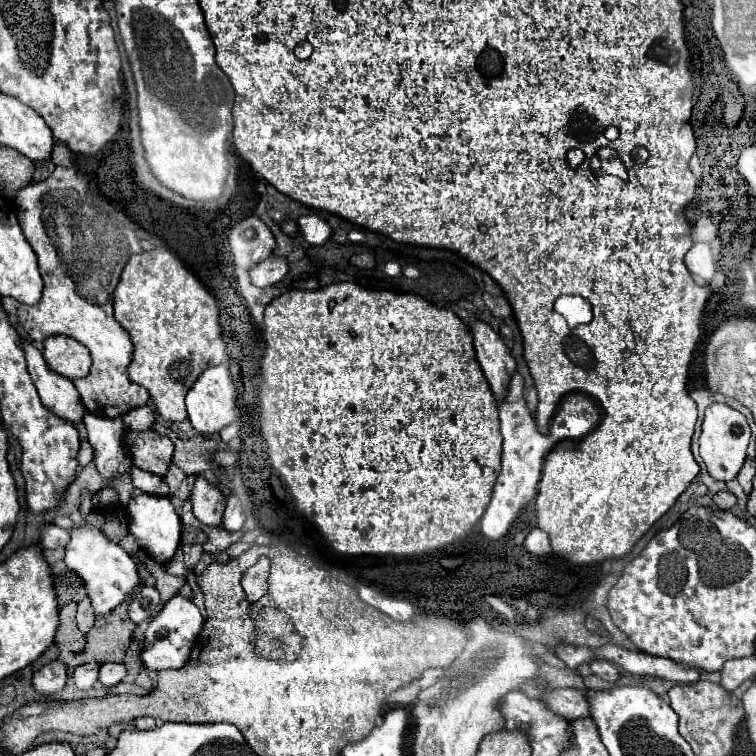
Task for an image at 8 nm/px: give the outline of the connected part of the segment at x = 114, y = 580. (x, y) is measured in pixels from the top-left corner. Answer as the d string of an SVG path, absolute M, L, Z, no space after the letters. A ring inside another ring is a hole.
M85 521L83 525L73 525L69 529L71 541L65 545L65 565L75 571L83 581L85 589L91 597L91 605L95 609L95 615L111 613L131 591L135 591L135 563L129 553L119 547L117 543L111 543L105 533L101 533L99 527Z

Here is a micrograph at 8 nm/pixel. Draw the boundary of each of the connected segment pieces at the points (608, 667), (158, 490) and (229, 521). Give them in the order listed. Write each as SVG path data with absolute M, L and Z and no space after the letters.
M603 659L601 661L591 661L589 667L591 667L593 675L597 675L597 677L609 681L609 683L615 683L619 679L619 673L617 673L615 665L609 663L609 661L603 661Z
M131 467L131 477L133 477L133 485L143 491L143 493L151 493L151 495L169 495L169 487L165 483L163 477L153 475L153 473L145 473L139 471L137 467Z
M231 495L229 499L227 499L227 507L225 507L225 513L223 513L223 523L221 523L221 527L225 529L225 531L229 531L229 533L235 533L235 531L239 531L241 527L243 527L243 509L241 509L241 501L235 497L235 495Z

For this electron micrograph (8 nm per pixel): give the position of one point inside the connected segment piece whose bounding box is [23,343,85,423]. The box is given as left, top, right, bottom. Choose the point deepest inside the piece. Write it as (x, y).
(59, 395)

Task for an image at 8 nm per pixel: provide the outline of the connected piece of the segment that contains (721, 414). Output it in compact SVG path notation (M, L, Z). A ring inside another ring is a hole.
M713 403L705 409L703 419L703 431L699 437L699 453L703 463L707 465L707 471L717 481L731 481L739 473L749 445L751 429L747 425L747 419L737 409L725 405L725 403Z

